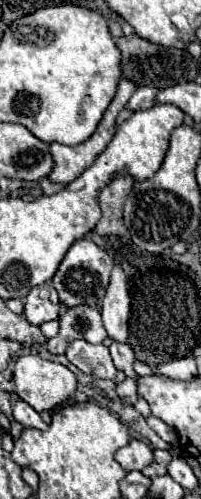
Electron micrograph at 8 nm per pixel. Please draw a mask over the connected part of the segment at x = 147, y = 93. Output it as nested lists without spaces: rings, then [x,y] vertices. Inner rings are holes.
[[[139,87],[131,99],[127,101],[125,109],[129,111],[135,111],[135,109],[151,109],[155,105],[155,95],[157,95],[157,89],[151,89],[151,87]]]

